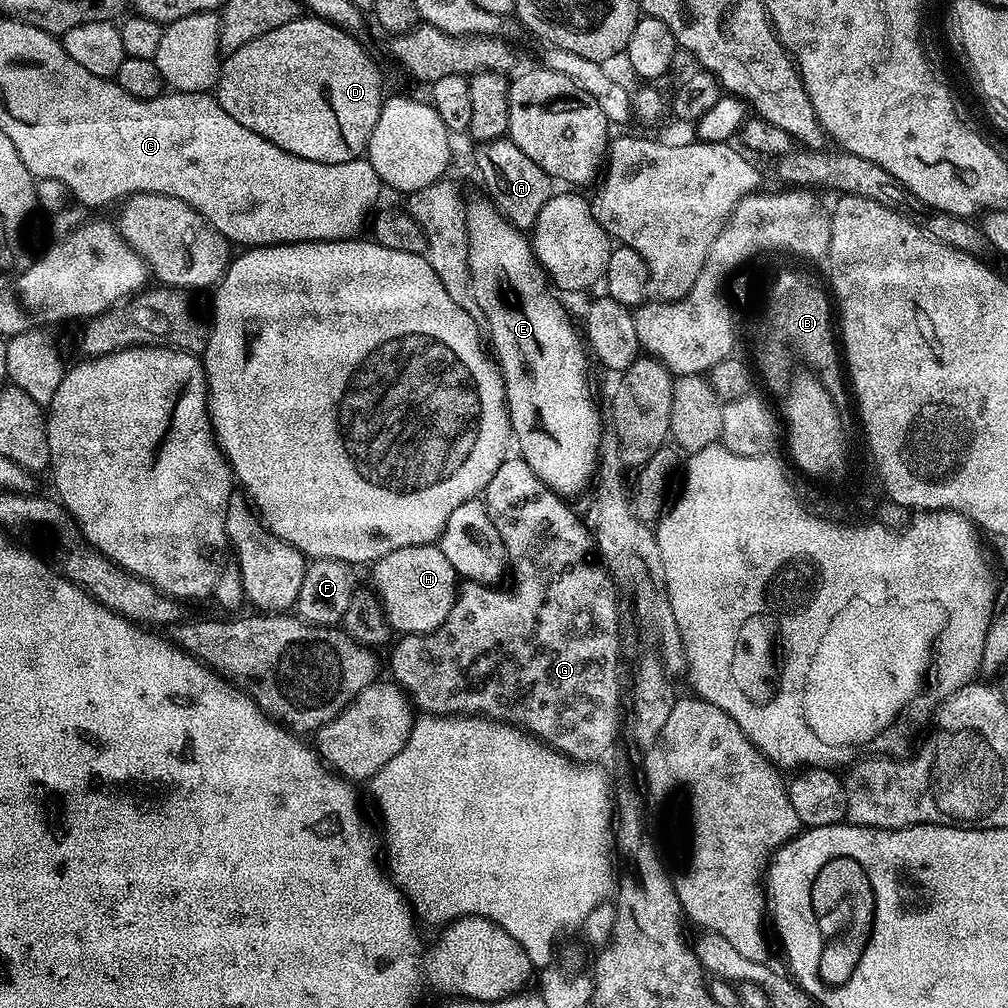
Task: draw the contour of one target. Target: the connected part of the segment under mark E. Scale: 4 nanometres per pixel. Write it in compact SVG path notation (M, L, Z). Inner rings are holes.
M491 202L469 203L467 209L472 289L478 306L482 306L482 312L486 314L487 335L492 335L490 348L506 385L508 422L512 425L515 443L520 443L519 455L546 487L565 498L572 498L593 477L602 435L600 416L592 405L592 392L584 377L585 345L578 332L576 337L567 310L552 297L550 281L537 261L529 237L512 225Z

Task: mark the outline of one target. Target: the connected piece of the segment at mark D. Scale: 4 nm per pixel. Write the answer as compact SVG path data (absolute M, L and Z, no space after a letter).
M302 14L294 22L286 22L286 26L278 26L278 30L270 30L266 34L254 38L254 42L246 42L238 50L229 52L223 57L220 65L220 79L216 81L214 89L216 101L222 106L222 110L226 110L226 114L230 114L230 118L234 118L234 122L246 126L246 130L254 130L254 134L274 142L274 146L278 146L298 158L306 158L310 162L322 162L323 164L359 160L368 151L370 134L374 134L374 126L378 122L380 108L384 105L386 91L384 92L384 80L380 77L379 66L372 61L371 54L356 39L357 37L353 33L344 31L338 24L319 20L311 14Z

